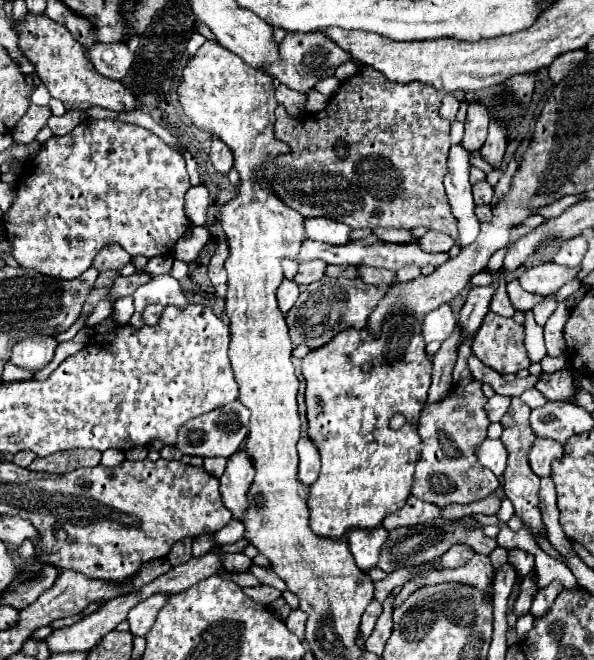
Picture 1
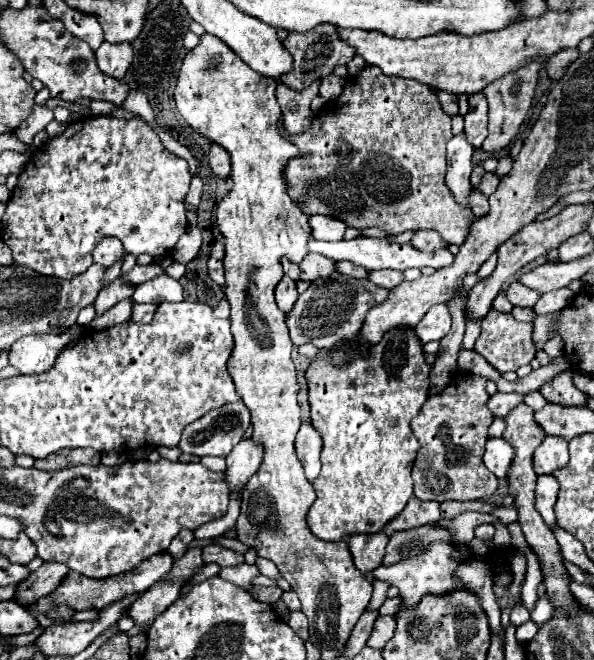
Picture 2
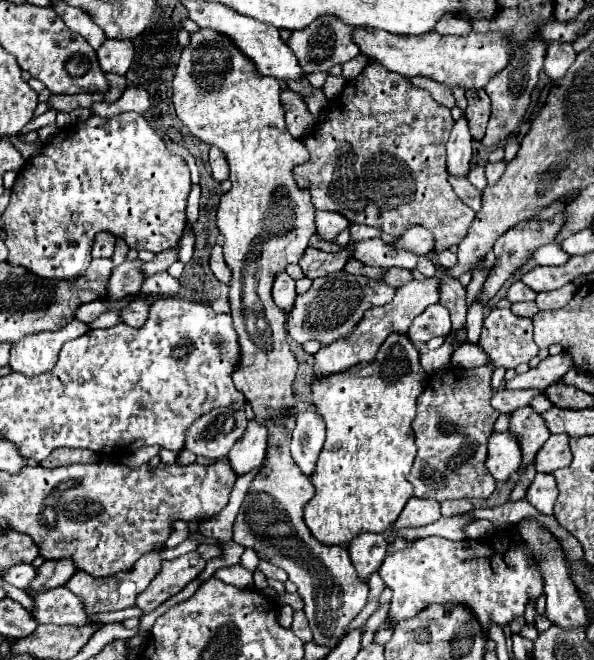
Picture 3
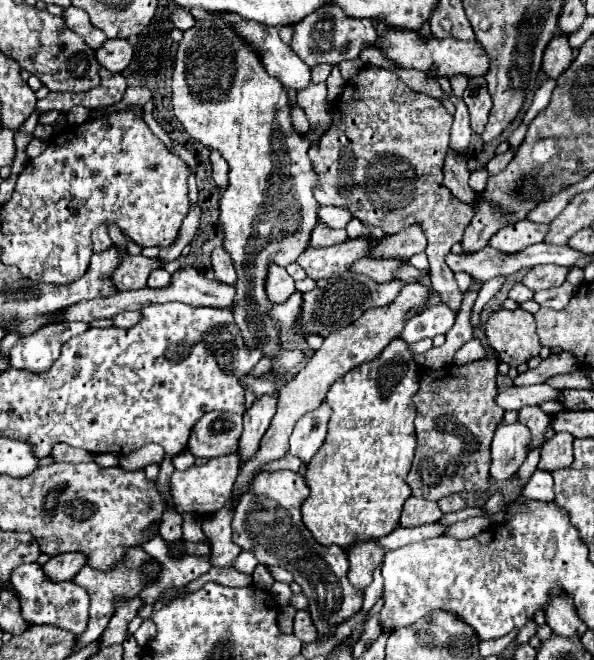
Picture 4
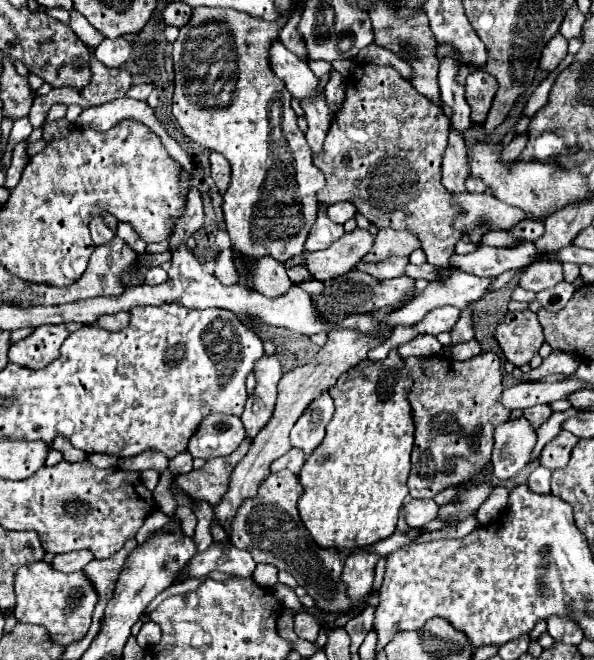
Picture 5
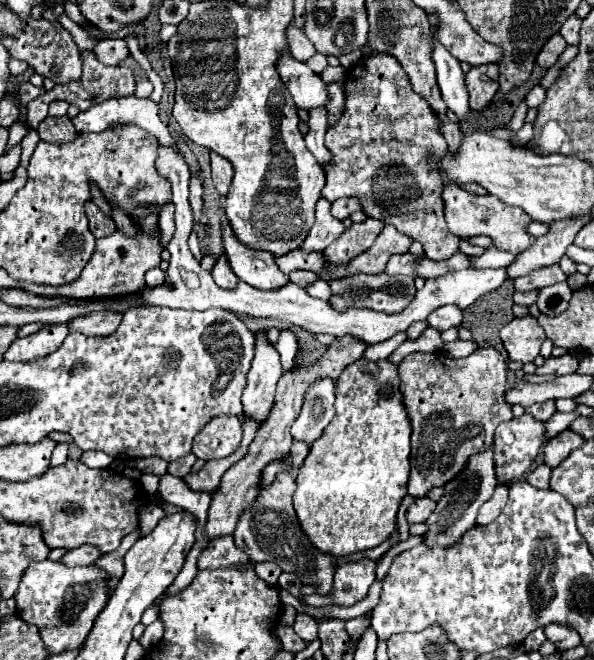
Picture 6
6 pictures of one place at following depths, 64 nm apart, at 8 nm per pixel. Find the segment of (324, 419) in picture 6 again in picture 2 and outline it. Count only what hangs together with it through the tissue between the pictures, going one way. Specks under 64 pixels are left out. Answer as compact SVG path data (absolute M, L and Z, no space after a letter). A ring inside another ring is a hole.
M310 422L302 424L296 436L296 454L310 482L314 482L316 476L320 474L320 450L322 450L320 434L312 428Z

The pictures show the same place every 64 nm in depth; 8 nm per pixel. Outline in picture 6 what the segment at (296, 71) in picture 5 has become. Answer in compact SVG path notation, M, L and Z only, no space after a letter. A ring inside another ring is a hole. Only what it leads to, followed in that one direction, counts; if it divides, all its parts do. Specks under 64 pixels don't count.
M284 54L278 58L276 68L280 80L286 84L298 108L310 110L328 104L326 84L304 62L298 62L290 54Z

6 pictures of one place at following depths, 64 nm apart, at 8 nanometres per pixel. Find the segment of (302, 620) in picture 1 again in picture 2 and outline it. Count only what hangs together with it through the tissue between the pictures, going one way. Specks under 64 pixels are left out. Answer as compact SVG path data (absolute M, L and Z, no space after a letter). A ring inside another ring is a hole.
M290 612L290 620L288 626L306 642L308 640L308 620L302 612Z

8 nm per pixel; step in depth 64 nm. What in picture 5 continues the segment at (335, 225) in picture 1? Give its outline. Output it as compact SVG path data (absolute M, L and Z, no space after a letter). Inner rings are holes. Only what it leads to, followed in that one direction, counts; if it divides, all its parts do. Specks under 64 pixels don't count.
M338 202L338 204L334 204L334 206L328 206L328 208L326 208L326 214L328 214L328 218L330 218L332 222L344 224L346 220L354 218L356 206L354 206L354 204L348 204L348 202Z

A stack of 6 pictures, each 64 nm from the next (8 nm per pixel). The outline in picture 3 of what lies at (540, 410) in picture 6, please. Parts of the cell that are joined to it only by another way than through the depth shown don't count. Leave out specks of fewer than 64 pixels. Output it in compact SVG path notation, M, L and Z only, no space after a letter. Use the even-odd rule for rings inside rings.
M530 406L518 408L516 412L510 414L510 426L508 432L520 440L520 450L524 452L524 460L520 468L528 468L538 452L538 448L548 440L550 432L542 420L540 414L536 414Z

